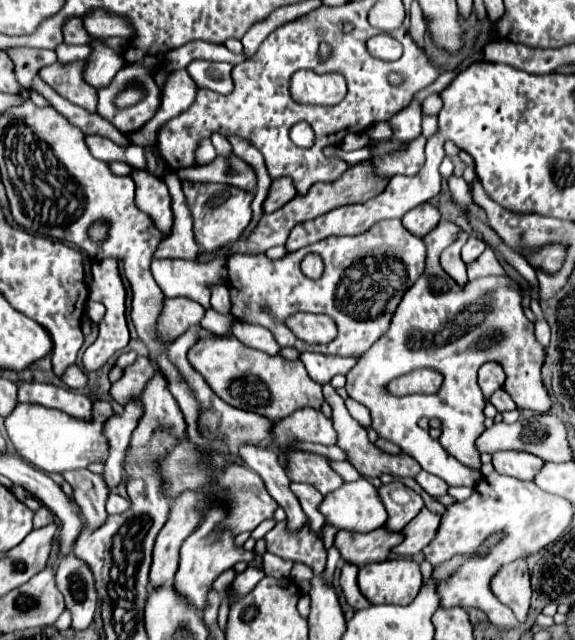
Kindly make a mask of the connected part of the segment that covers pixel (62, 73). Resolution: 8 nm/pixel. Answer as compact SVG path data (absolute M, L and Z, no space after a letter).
M85 60L71 62L71 64L49 64L49 68L43 68L39 76L53 88L57 90L59 96L65 96L71 104L77 104L85 108L87 112L97 110L97 88L87 84L83 80L83 68Z

